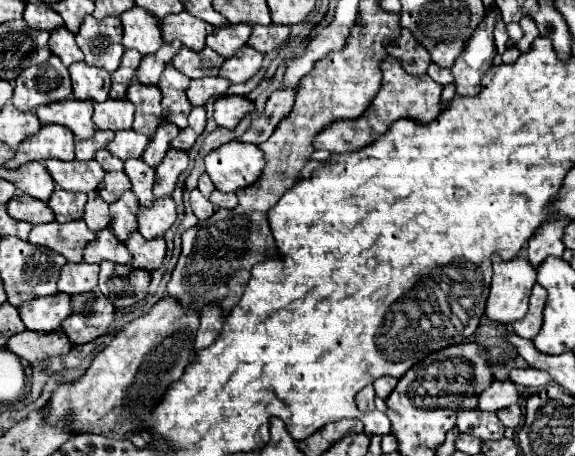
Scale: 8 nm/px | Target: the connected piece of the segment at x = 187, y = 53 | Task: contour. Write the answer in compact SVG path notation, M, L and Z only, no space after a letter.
M180 48L180 52L174 56L172 64L178 72L186 74L188 78L204 78L204 76L218 76L218 70L222 66L224 58L216 54L212 48L202 48L200 52Z

